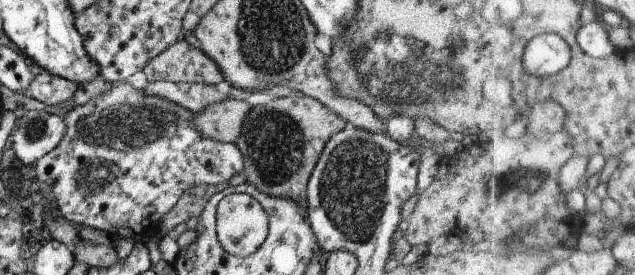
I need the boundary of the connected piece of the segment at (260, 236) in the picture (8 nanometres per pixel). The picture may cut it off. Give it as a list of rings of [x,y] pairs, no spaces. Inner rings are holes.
[[[233,193],[218,204],[215,215],[217,238],[221,246],[233,256],[246,258],[254,254],[268,236],[268,216],[264,208],[251,196],[245,193]]]

